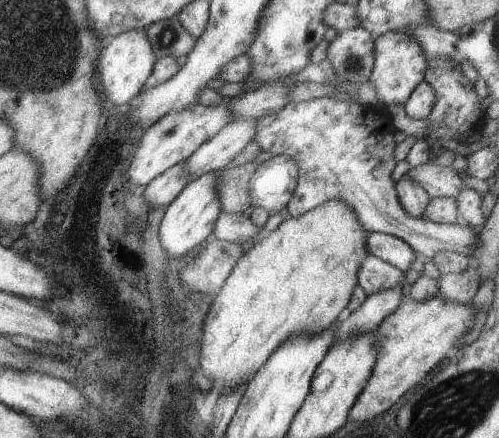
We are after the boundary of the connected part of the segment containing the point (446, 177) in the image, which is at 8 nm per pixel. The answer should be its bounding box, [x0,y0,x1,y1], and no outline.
[406,162,464,198]

